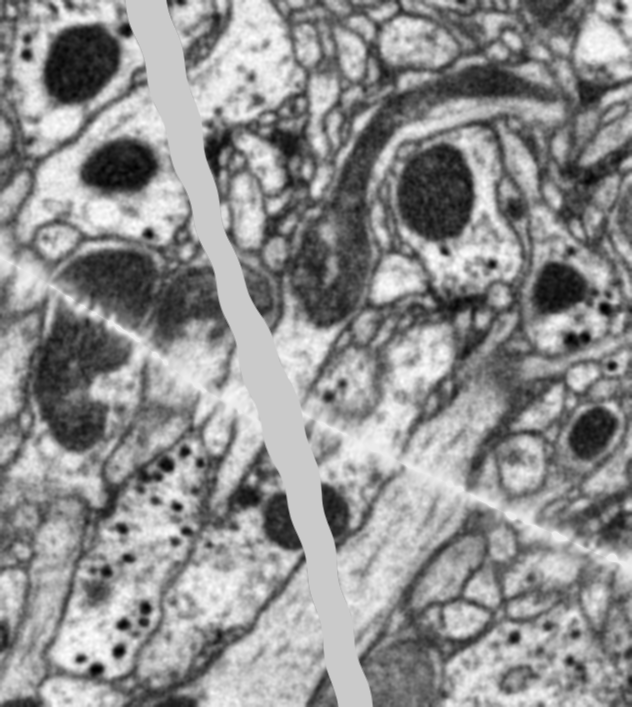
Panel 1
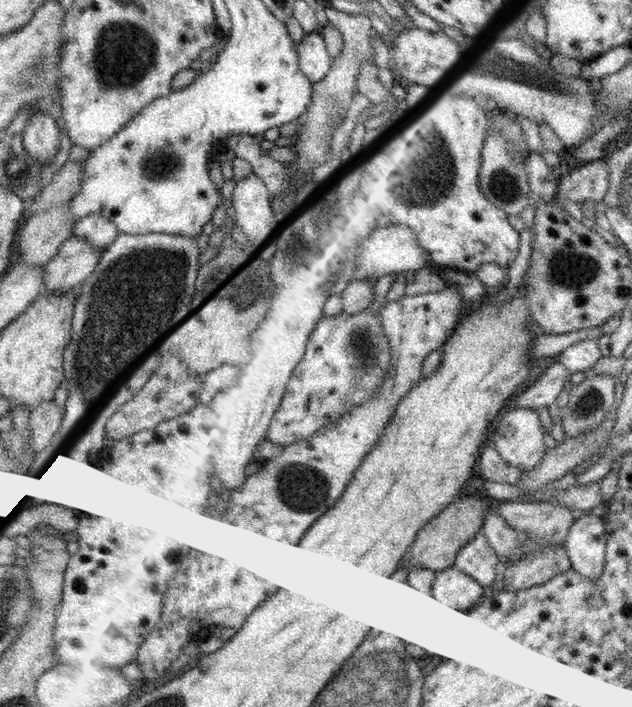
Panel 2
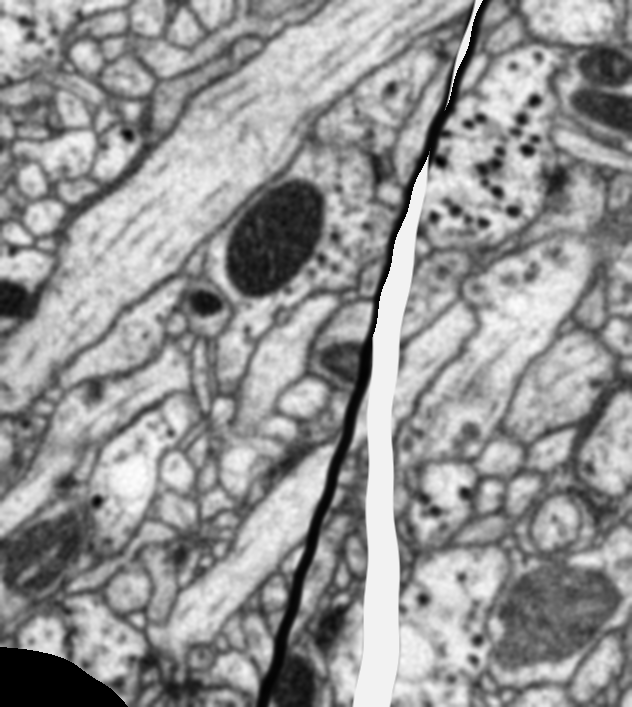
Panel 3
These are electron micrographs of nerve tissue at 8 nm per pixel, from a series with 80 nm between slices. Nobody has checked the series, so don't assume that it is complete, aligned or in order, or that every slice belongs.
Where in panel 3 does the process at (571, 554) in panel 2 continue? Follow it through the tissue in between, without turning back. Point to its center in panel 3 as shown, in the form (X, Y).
(88, 56)

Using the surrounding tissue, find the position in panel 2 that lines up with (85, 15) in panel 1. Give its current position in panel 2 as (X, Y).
(125, 6)

